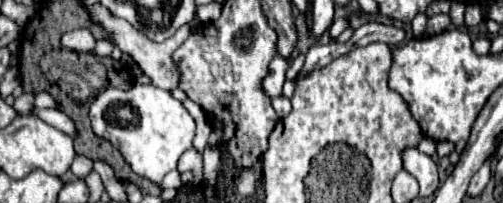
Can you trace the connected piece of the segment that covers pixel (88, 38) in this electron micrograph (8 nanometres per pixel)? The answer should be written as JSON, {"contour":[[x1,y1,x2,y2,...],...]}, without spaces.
{"contour":[[74,29,62,35,62,47,70,51,94,51,96,39,90,29]]}

